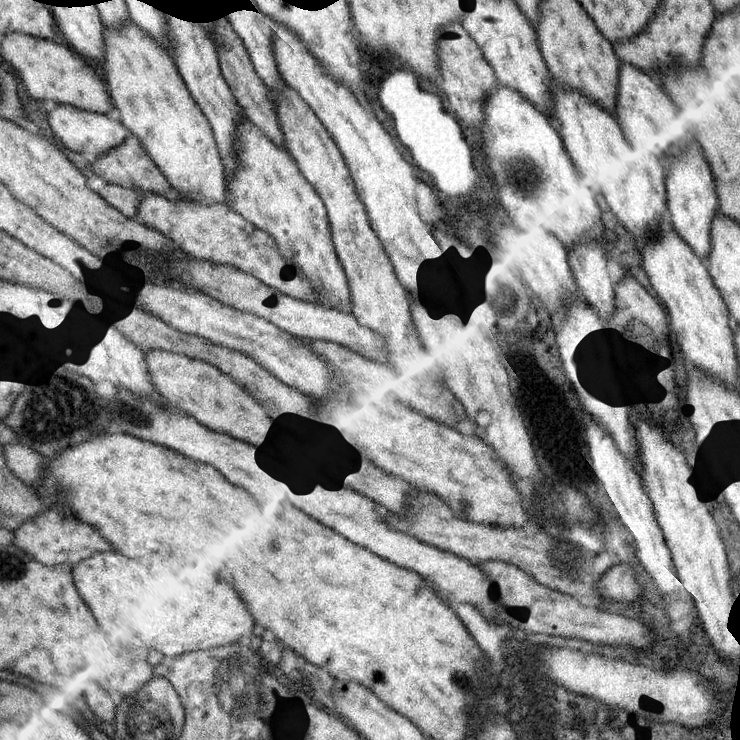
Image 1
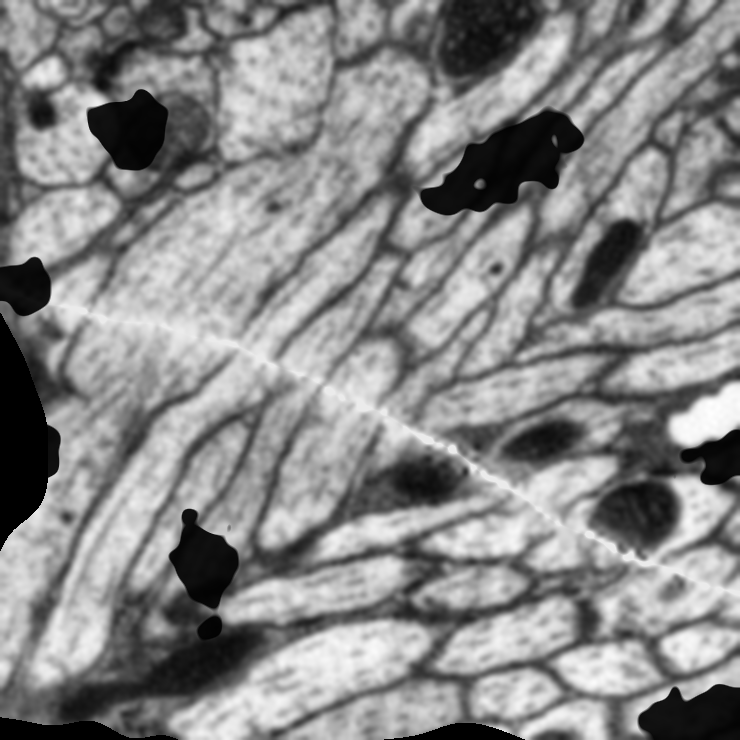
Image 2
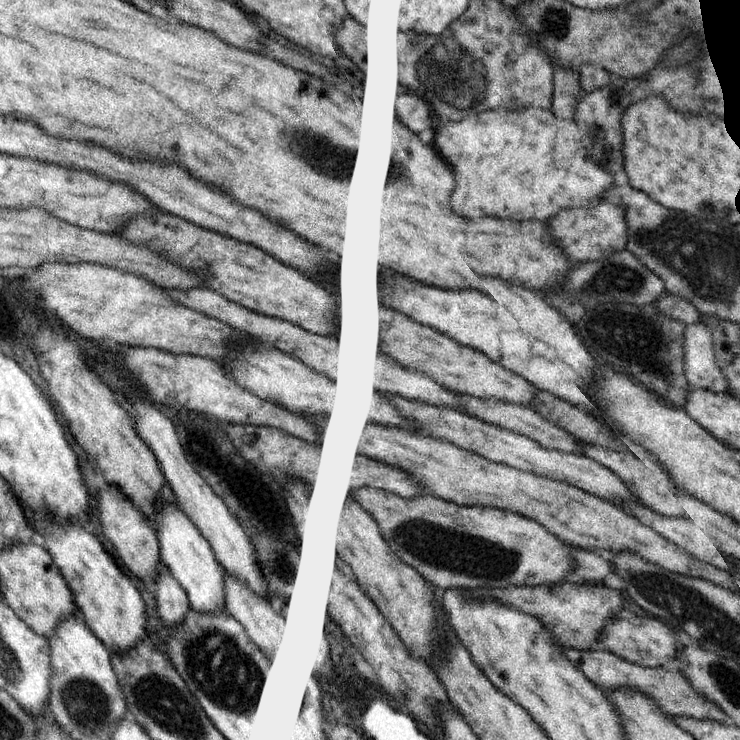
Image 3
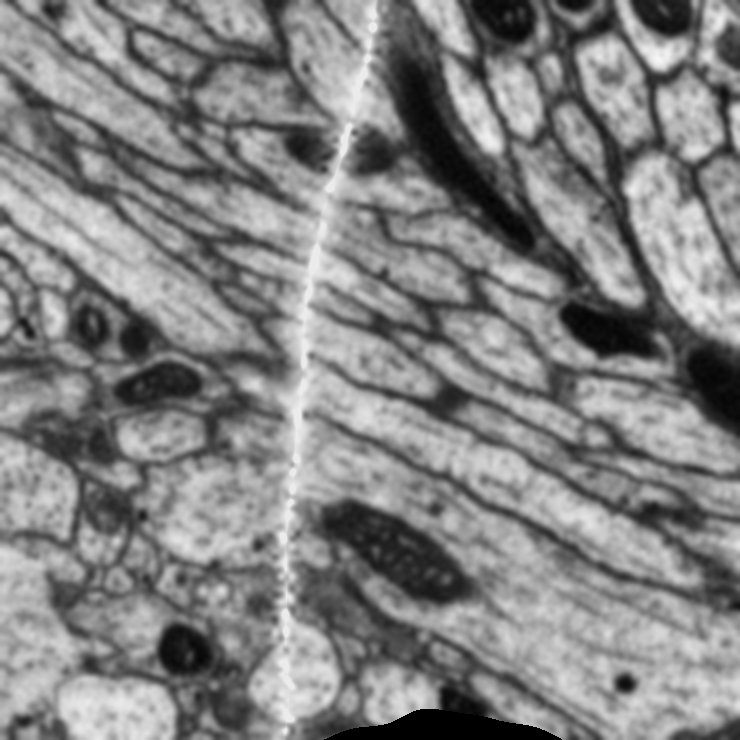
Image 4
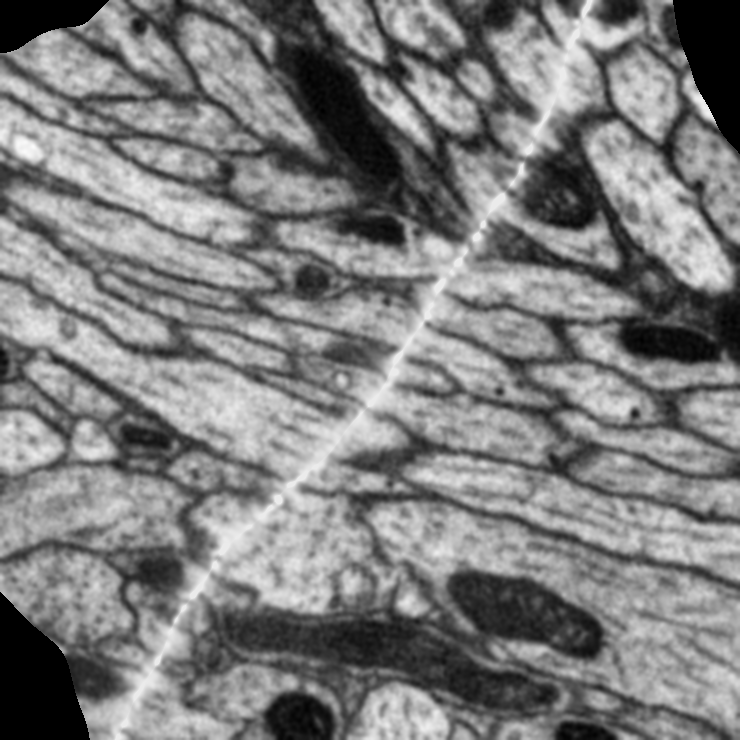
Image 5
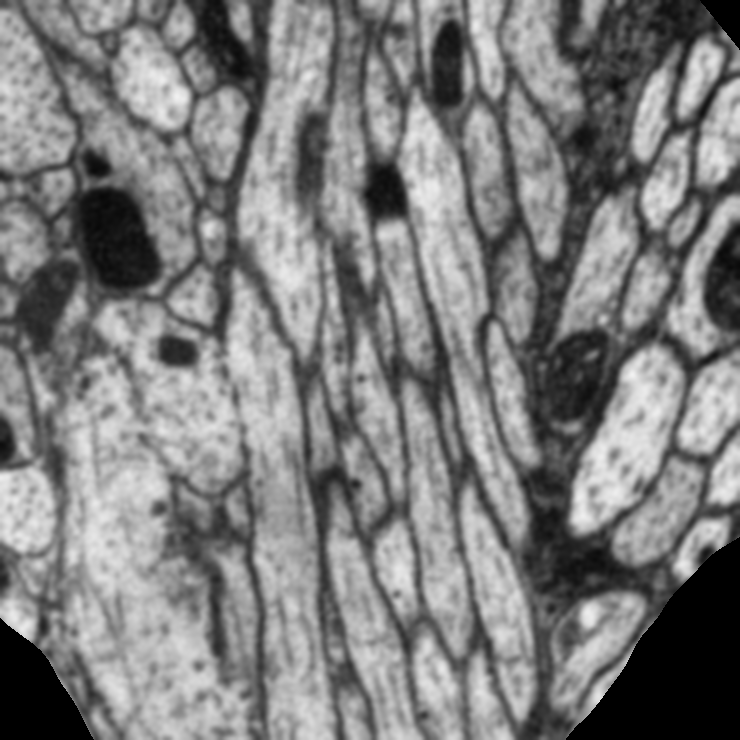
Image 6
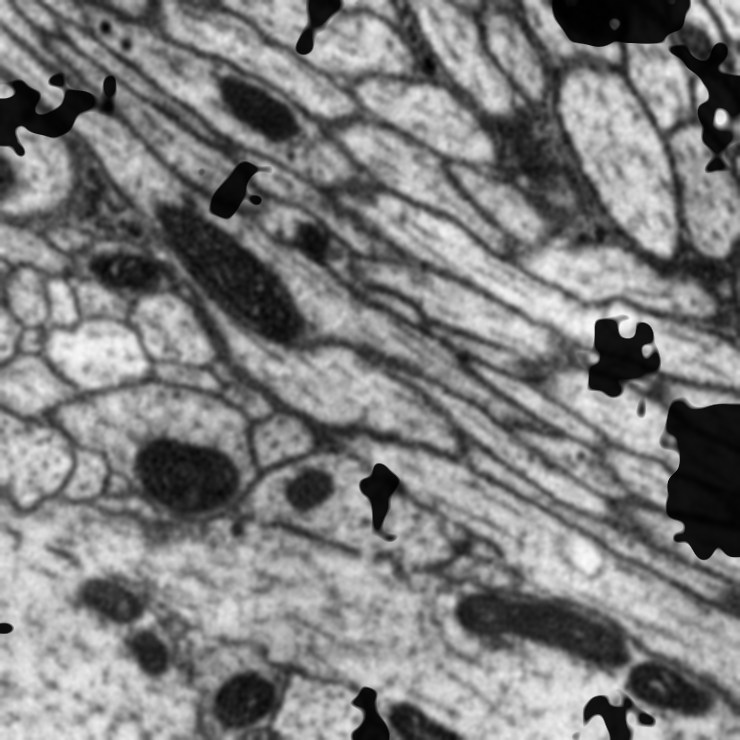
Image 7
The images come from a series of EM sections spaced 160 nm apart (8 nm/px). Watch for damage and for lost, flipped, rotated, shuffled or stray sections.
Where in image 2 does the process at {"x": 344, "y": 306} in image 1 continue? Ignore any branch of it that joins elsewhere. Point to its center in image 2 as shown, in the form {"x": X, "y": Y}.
{"x": 716, "y": 240}

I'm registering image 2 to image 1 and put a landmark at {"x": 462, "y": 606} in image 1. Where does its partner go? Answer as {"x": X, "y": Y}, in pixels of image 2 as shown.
{"x": 229, "y": 361}

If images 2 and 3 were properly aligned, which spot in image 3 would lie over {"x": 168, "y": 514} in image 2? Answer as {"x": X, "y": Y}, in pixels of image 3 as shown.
{"x": 80, "y": 184}

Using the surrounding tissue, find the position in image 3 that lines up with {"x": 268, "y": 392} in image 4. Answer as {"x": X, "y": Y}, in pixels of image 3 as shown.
{"x": 480, "y": 314}

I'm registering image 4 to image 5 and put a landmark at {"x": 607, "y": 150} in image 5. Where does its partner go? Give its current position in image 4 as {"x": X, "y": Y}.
{"x": 623, "y": 141}

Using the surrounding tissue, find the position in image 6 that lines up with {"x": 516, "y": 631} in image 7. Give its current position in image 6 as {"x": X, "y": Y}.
{"x": 211, "y": 613}

